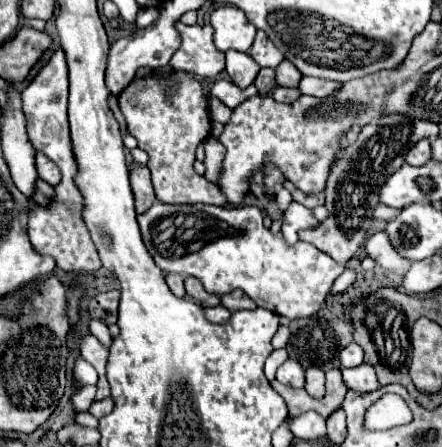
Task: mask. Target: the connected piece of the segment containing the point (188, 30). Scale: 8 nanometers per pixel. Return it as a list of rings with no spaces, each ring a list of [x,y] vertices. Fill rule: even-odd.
[[[178,23],[182,37],[182,47],[172,57],[170,65],[174,69],[194,73],[200,77],[218,77],[224,71],[224,53],[220,53],[212,41],[212,25],[184,25]]]

